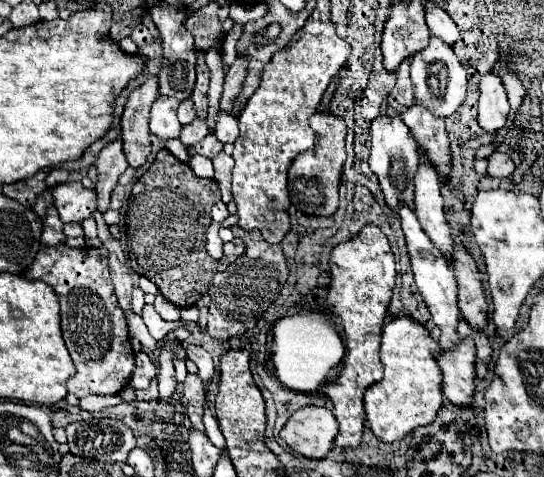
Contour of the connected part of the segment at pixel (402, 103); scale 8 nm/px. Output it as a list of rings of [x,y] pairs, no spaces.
[[[404,61],[404,65],[400,65],[400,69],[396,71],[398,79],[396,79],[396,87],[388,97],[388,115],[400,115],[406,109],[410,109],[416,99],[412,97],[412,81],[410,81],[410,61]]]

